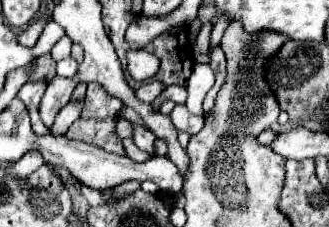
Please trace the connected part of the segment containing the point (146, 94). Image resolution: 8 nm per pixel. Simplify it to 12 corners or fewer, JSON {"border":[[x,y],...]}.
{"border":[[161,81],[141,85],[135,93],[141,101],[153,103],[165,89]]}

